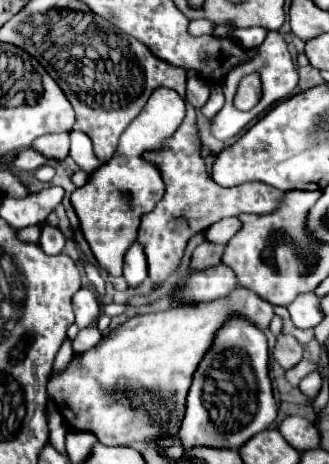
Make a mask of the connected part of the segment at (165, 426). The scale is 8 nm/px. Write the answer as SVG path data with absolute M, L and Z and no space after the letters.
M236 287L228 297L210 303L184 305L150 315L136 315L124 325L112 329L112 335L102 337L102 341L90 351L74 355L66 371L50 377L48 395L54 397L60 413L64 415L72 431L90 431L102 445L128 445L134 441L144 443L160 437L176 437L184 419L186 395L192 385L192 377L198 369L198 363L204 359L204 353L212 347L216 329L220 329L220 325L224 325L228 317L242 315L252 321L252 325L266 331L274 317L274 309L256 293L244 287Z

